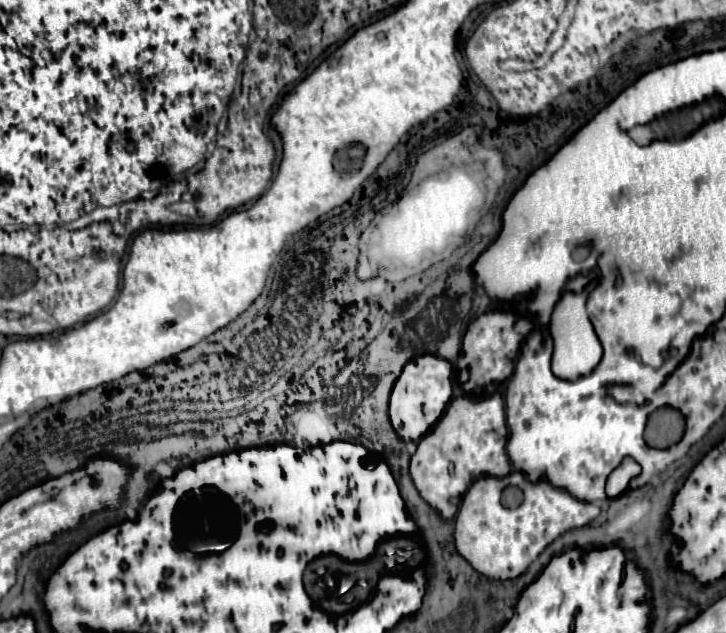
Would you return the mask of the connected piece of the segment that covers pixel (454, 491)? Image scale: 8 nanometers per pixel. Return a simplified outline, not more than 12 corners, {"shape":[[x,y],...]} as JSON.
{"shape":[[500,391],[458,395],[410,476],[452,519],[474,479],[512,471]]}

